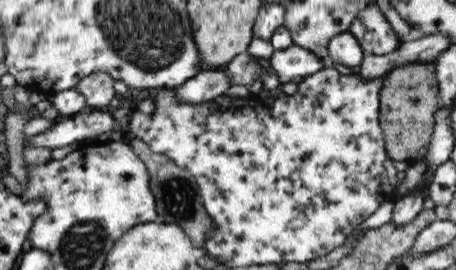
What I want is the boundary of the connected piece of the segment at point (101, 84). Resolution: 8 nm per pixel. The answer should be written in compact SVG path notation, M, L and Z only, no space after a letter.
M95 72L85 76L78 84L78 91L84 95L86 104L93 110L108 106L116 93L114 79L106 72Z

